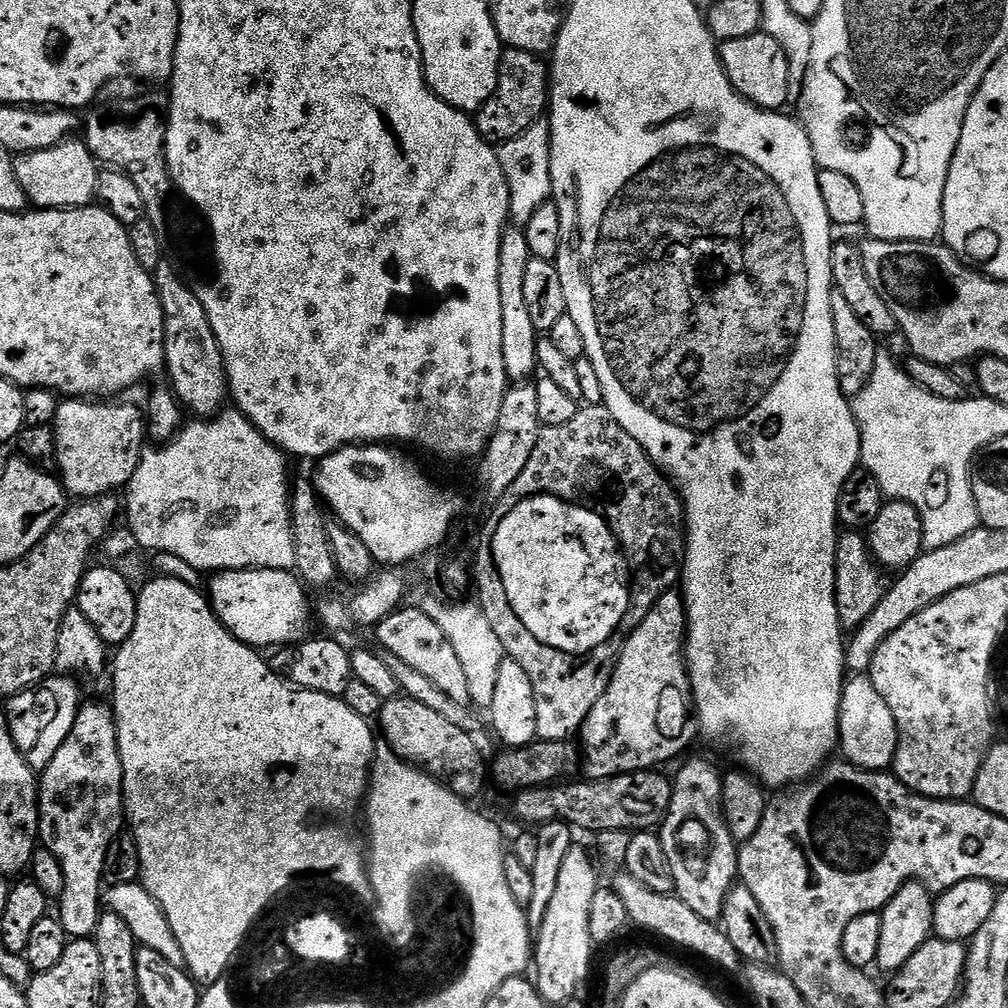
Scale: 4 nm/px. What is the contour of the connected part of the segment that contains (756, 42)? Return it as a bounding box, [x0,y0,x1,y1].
[719,31,790,112]

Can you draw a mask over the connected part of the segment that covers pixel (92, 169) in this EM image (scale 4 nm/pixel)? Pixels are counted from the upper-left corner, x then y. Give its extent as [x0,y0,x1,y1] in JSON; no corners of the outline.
[15,138,98,209]

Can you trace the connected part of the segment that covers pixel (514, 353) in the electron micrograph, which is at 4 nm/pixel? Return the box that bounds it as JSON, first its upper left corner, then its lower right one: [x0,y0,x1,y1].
[498,227,538,382]

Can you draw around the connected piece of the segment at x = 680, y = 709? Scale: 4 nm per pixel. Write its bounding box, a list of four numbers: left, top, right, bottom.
[578,591,693,780]

